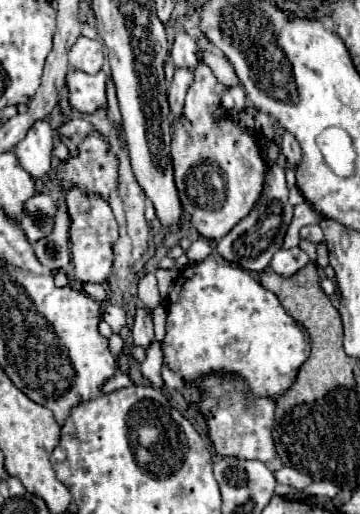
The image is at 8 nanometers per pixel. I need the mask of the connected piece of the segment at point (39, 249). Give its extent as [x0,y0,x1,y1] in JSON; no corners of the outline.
[33,205,69,269]

